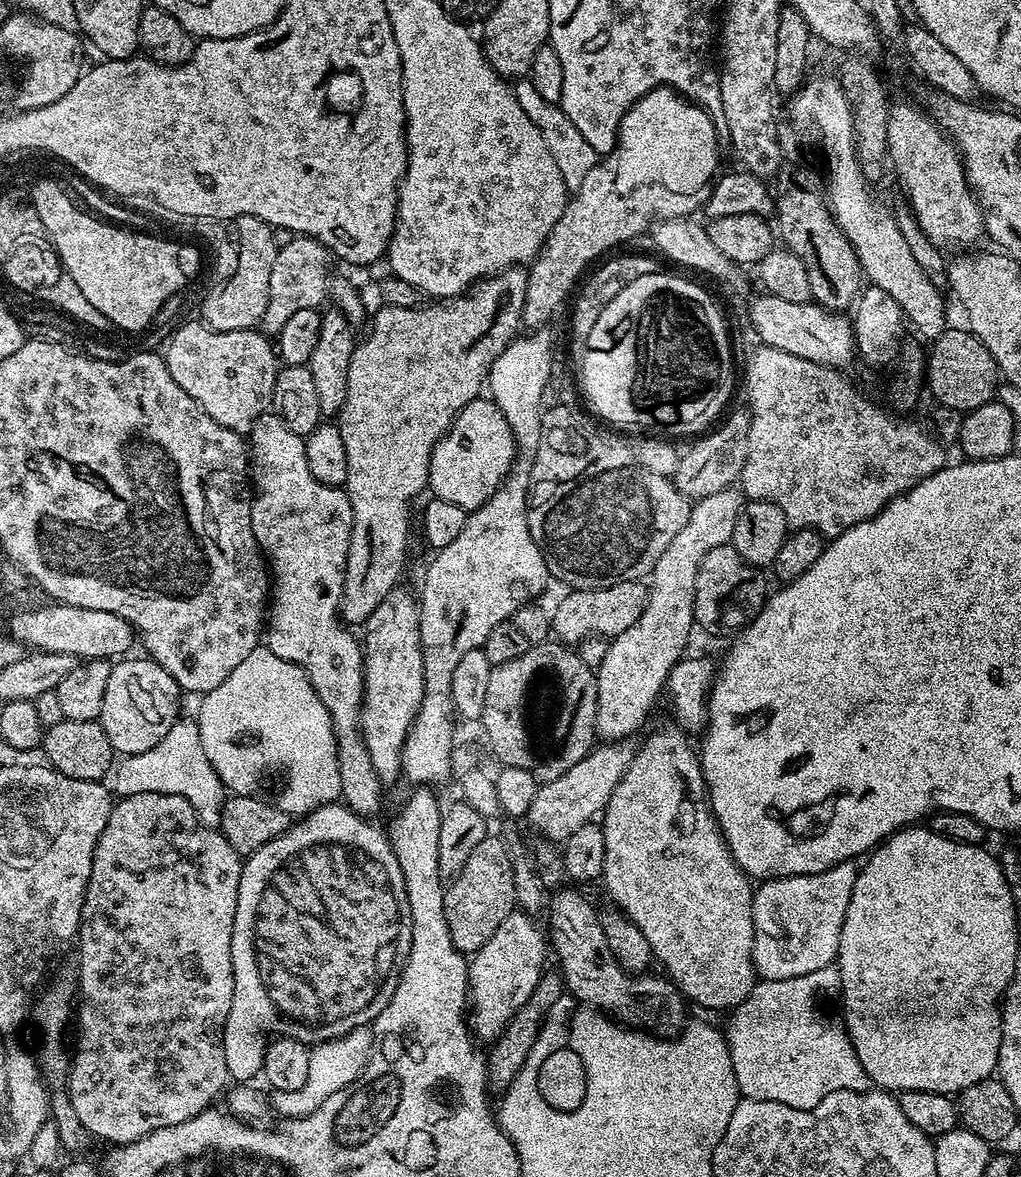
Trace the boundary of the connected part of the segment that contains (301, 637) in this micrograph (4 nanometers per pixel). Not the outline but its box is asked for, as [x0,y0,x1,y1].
[250,414,382,818]

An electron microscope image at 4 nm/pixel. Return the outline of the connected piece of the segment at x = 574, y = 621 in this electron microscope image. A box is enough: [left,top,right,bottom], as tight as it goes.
[552,580,647,644]

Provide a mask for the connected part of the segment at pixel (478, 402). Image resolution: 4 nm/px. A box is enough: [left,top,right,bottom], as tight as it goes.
[428,398,517,510]

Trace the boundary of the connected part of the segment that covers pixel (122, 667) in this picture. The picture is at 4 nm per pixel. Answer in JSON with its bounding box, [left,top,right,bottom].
[99,658,182,757]

